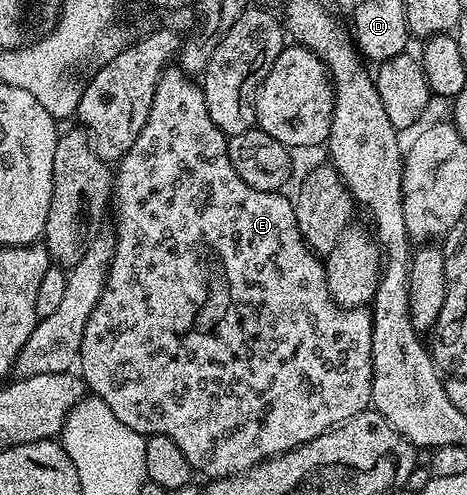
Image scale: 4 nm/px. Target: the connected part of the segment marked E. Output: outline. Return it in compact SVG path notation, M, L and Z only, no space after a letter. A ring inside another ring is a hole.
M180 67L163 69L162 78L156 83L156 95L152 95L152 111L148 111L148 123L144 123L140 135L136 135L136 143L132 143L132 147L128 147L128 151L117 161L116 168L113 170L112 217L114 213L114 221L118 224L118 237L116 233L112 241L110 270L106 276L106 286L96 307L92 307L92 315L88 319L88 325L84 327L84 337L78 352L80 376L85 388L93 396L99 397L108 407L112 407L112 415L116 415L116 419L120 419L120 423L124 423L124 427L132 427L132 431L143 435L155 433L172 439L172 443L176 443L176 447L180 447L180 451L184 451L191 470L198 472L199 469L200 472L207 473L207 478L210 479L233 477L235 473L248 471L253 465L259 465L270 457L278 457L282 453L292 451L296 447L324 435L329 429L335 429L336 426L344 424L348 419L367 412L372 405L370 396L372 395L372 323L374 319L371 310L366 307L343 309L342 306L334 302L328 291L328 279L323 258L315 253L303 239L300 227L297 226L293 200L289 196L288 198L282 197L281 192L269 193L268 191L256 191L256 187L248 187L248 183L244 183L244 179L240 179L240 175L236 175L236 167L232 167L232 159L228 159L227 140L226 134L220 131L220 127L216 127L216 123L212 123L212 115L208 115L208 103L202 94L201 84Z

